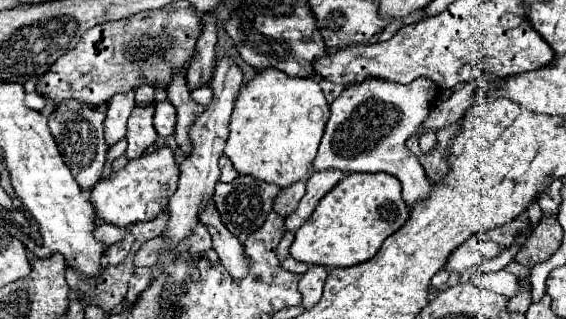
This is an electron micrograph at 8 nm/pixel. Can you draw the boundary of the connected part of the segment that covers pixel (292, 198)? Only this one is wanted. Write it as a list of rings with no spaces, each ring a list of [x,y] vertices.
[[[299,180],[299,182],[297,182],[297,184],[293,184],[291,188],[281,190],[281,192],[277,194],[277,198],[275,198],[273,210],[275,210],[277,214],[281,214],[283,218],[291,216],[291,214],[295,212],[295,208],[297,208],[299,200],[303,198],[303,192],[305,192],[305,182],[307,182],[307,180]]]

